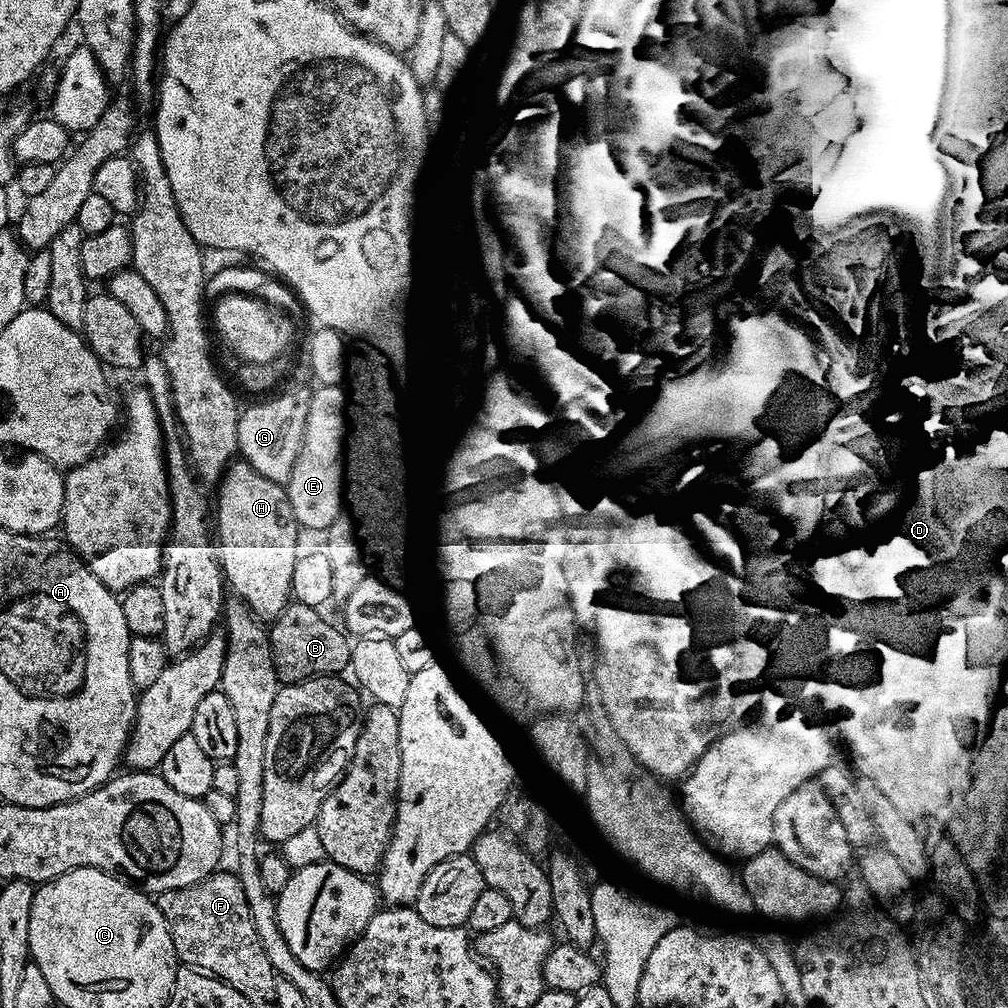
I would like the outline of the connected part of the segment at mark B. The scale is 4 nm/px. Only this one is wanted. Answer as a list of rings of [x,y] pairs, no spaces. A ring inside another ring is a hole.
[[[290,602],[282,614],[271,621],[268,637],[272,643],[276,679],[281,685],[301,684],[304,680],[314,680],[318,676],[335,677],[343,668],[345,671],[349,667],[352,659],[349,637],[330,621],[323,620],[320,614],[315,608]]]

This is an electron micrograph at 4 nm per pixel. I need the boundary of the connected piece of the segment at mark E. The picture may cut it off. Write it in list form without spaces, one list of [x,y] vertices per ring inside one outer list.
[[[316,384],[313,389],[308,401],[304,400],[302,404],[303,428],[284,493],[288,496],[292,518],[297,525],[320,534],[342,514],[340,503],[346,500],[346,394],[344,396],[340,384]]]

